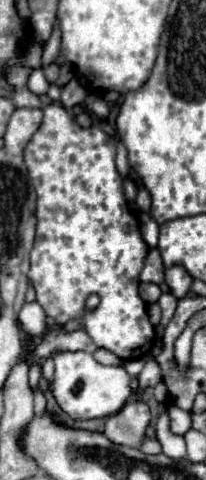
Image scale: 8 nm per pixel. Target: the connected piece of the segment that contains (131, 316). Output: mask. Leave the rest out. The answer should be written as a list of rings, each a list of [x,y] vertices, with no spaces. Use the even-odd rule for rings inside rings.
[[[52,103],[46,105],[42,111],[42,123],[24,149],[24,161],[38,195],[36,239],[30,251],[28,271],[28,277],[36,279],[36,301],[56,325],[64,325],[64,317],[68,317],[66,321],[82,321],[84,331],[98,347],[116,353],[124,361],[140,359],[150,351],[154,343],[154,329],[148,319],[148,305],[138,293],[138,277],[150,249],[142,239],[140,219],[134,211],[130,211],[122,191],[122,177],[114,165],[114,139],[108,137],[100,127],[80,127],[62,109],[62,105]],[[92,293],[100,297],[100,305],[94,311],[86,313],[84,301]]]

